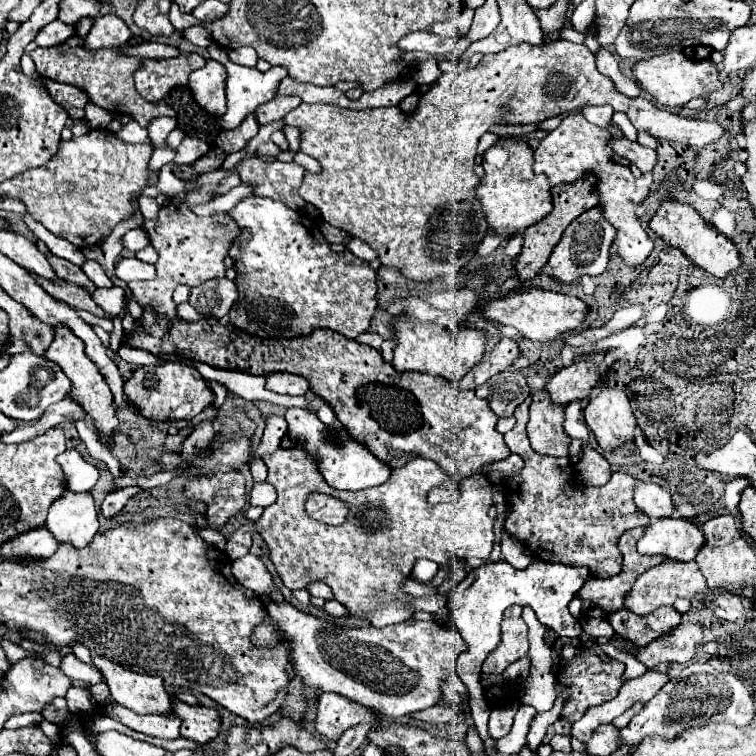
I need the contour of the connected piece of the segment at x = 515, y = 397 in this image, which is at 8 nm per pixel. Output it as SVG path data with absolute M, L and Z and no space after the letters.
M501 371L493 375L485 385L475 391L479 397L485 397L489 407L497 417L511 417L515 407L525 401L529 395L529 385L525 375L517 371Z

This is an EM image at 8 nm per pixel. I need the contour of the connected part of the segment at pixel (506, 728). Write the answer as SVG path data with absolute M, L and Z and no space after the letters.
M493 707L491 717L489 717L489 735L491 739L501 739L511 731L513 717L515 717L515 707Z

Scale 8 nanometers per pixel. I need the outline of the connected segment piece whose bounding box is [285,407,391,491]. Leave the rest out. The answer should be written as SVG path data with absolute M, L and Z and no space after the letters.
M291 407L287 409L285 421L289 425L289 437L295 443L303 443L303 449L313 457L313 461L317 463L319 471L323 473L325 481L335 487L335 489L347 489L347 491L359 491L359 489L367 489L367 487L377 487L385 481L389 481L391 475L391 467L385 467L385 463L381 463L381 459L377 459L369 447L365 447L365 443L357 443L353 439L349 439L349 433L345 431L345 427L331 427L325 425L315 411L309 409L299 409L299 407Z

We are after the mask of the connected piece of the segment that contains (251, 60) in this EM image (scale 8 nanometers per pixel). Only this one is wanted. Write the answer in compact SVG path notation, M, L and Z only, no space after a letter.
M239 47L239 49L231 49L229 57L239 63L239 65L257 65L259 57L251 47Z

